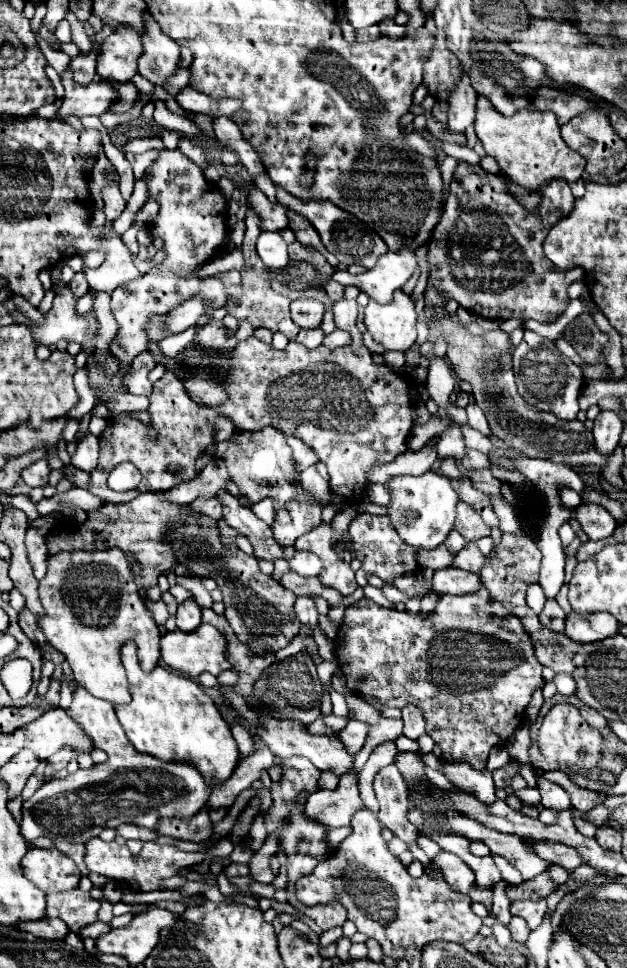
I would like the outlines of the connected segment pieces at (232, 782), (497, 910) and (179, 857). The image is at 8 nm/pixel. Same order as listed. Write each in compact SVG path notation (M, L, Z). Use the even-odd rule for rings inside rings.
M262 748L260 752L254 752L246 756L234 770L234 774L224 782L224 788L216 788L212 792L212 800L208 800L208 808L230 808L234 798L252 786L252 782L262 778L262 772L268 772L268 768L274 766L274 754L268 748Z
M500 880L494 888L492 888L492 892L494 892L494 904L492 904L492 910L494 910L494 914L498 916L498 920L506 926L508 922L510 922L510 918L512 918L512 914L508 912L508 902L510 902L510 898L506 896L506 890L508 890L508 884L504 882L504 880Z
M92 838L86 842L86 854L84 862L90 872L102 874L112 880L134 880L138 882L140 890L150 892L150 890L160 890L160 880L170 878L179 874L187 873L192 865L201 864L206 858L206 854L200 852L183 852L173 845L161 845L154 841L144 842L141 852L134 856L126 846L120 846L116 842L104 842L100 838Z

